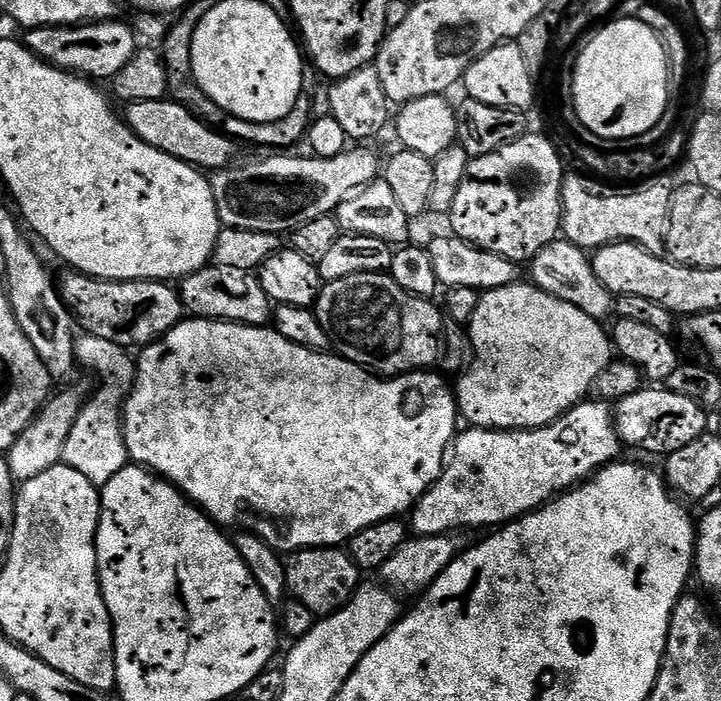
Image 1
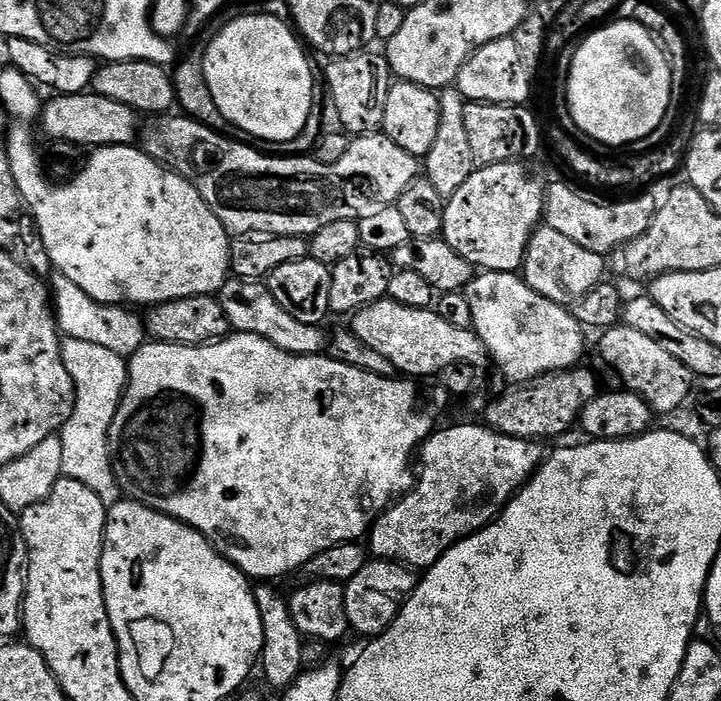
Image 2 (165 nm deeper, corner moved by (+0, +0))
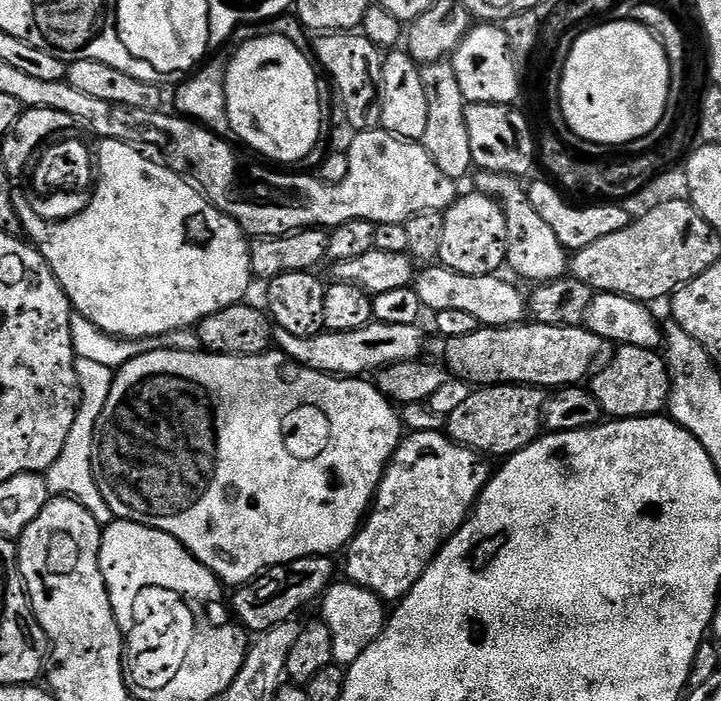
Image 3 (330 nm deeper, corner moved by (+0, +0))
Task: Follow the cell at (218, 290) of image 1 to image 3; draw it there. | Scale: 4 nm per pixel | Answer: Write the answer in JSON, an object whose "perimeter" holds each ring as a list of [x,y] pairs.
{"perimeter":[[[373,322],[358,330],[345,332],[325,330],[319,332],[317,336],[295,336],[286,330],[276,328],[274,344],[279,351],[286,353],[289,360],[301,364],[303,368],[324,372],[327,376],[360,378],[368,374],[364,372],[375,374],[391,364],[421,359],[425,355],[422,329],[420,324],[390,326]]]}

